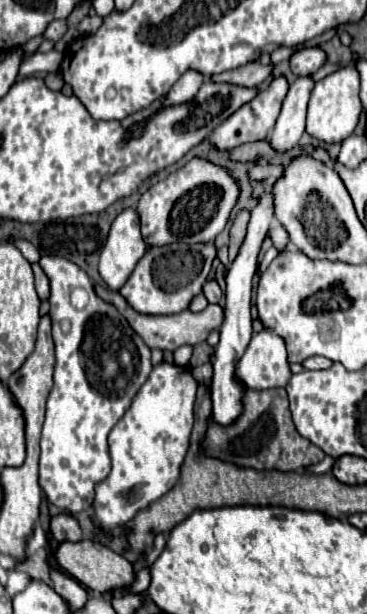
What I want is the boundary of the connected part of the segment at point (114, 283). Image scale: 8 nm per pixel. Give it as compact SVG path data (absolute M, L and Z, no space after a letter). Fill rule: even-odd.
M134 208L122 210L110 226L110 234L98 264L100 276L110 286L110 290L122 288L138 260L144 256L146 248L148 246L140 234L140 216Z

